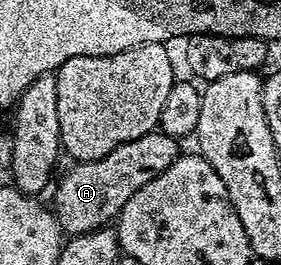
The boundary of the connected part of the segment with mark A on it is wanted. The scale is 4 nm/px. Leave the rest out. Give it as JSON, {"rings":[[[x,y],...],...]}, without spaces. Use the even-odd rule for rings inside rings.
{"rings":[[[157,130],[142,134],[142,138],[134,138],[134,142],[126,142],[97,160],[73,163],[71,165],[73,168],[61,178],[60,185],[56,188],[54,215],[61,233],[67,234],[69,237],[81,236],[87,232],[95,232],[97,228],[111,225],[120,215],[122,206],[126,206],[126,202],[130,202],[130,198],[134,194],[138,194],[138,190],[142,190],[142,186],[146,186],[146,182],[158,178],[158,174],[162,174],[162,170],[169,168],[181,156],[182,148],[180,147],[182,147],[181,141]]]}

